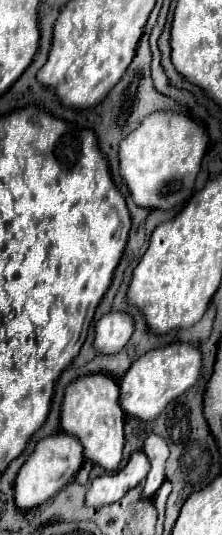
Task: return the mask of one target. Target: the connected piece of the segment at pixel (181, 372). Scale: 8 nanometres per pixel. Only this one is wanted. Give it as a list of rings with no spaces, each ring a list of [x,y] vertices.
[[[174,342],[140,356],[120,382],[120,406],[126,414],[140,420],[154,420],[174,398],[192,388],[202,370],[202,354],[196,344]]]

